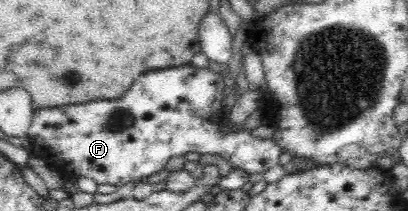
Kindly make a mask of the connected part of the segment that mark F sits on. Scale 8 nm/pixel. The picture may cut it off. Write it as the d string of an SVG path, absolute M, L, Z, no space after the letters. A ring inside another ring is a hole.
M192 63L179 64L141 75L131 85L131 89L128 89L119 99L103 99L103 101L87 102L85 105L69 104L36 110L28 127L28 138L33 155L55 166L67 178L89 177L99 185L111 183L117 187L127 185L129 181L141 177L149 177L163 170L171 157L185 156L189 151L195 151L200 155L205 153L221 155L233 168L243 169L249 176L254 173L264 174L278 164L281 150L271 138L257 138L249 130L221 134L218 128L219 121L215 115L219 103L224 99L223 88L223 78L218 72L208 67L198 68Z

